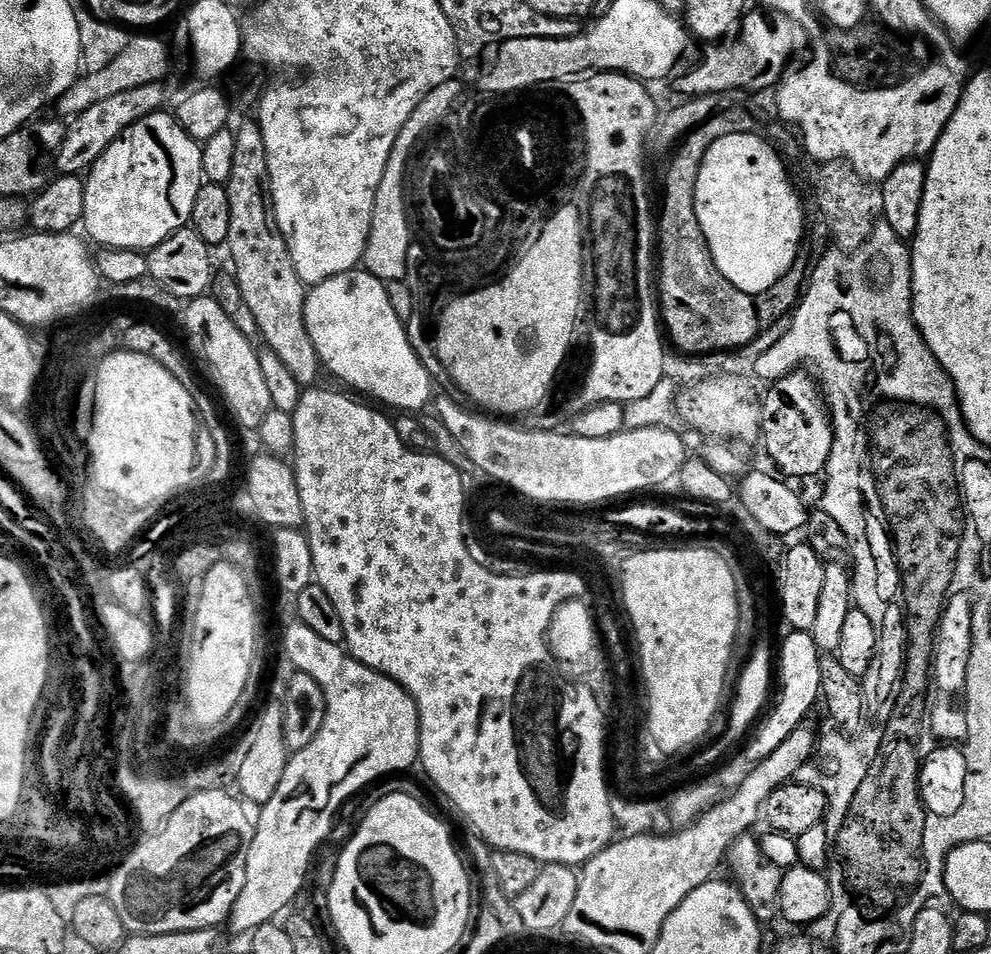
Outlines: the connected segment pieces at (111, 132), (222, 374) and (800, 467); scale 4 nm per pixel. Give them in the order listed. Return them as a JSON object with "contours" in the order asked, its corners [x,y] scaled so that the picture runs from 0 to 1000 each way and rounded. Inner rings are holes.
{"contours":[[[[164,87],[140,90],[135,94],[124,95],[105,107],[92,111],[81,122],[72,127],[71,133],[66,137],[65,148],[61,158],[57,160],[54,176],[58,181],[66,184],[81,184],[88,181],[93,171],[98,168],[106,157],[119,146],[127,135],[135,132],[143,124],[162,116],[165,110]]],[[[213,308],[198,310],[195,314],[189,316],[184,323],[186,331],[186,348],[190,351],[190,356],[194,360],[194,365],[198,368],[198,373],[214,389],[214,398],[222,406],[222,411],[226,414],[226,419],[230,422],[230,428],[234,431],[234,436],[246,449],[261,450],[264,438],[273,430],[272,412],[268,406],[268,399],[264,393],[262,383],[262,369],[255,357],[250,356],[247,350],[239,345],[232,338],[231,330],[220,321]]],[[[804,388],[778,404],[776,411],[769,415],[767,430],[767,455],[769,466],[775,478],[795,499],[823,499],[836,490],[836,481],[840,475],[840,438],[834,427],[834,420],[820,395],[814,389]]]]}

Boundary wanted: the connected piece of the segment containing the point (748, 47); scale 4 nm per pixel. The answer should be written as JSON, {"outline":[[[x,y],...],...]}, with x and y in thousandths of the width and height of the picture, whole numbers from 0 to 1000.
{"outline":[[[767,10],[762,12],[756,12],[750,18],[746,26],[747,39],[736,50],[720,51],[707,67],[700,68],[695,75],[687,74],[681,81],[687,102],[716,99],[731,101],[735,96],[771,96],[774,92],[775,95],[782,93],[796,70],[795,65],[810,53],[812,56],[817,43],[808,25],[795,17],[783,18]]]}

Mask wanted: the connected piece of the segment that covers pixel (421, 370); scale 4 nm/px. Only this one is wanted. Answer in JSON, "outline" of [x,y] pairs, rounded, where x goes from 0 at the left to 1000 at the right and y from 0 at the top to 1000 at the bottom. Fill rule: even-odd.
{"outline":[[[356,283],[349,287],[341,287],[329,296],[318,299],[311,306],[311,316],[307,322],[309,346],[313,346],[313,354],[323,372],[324,383],[331,386],[347,403],[393,423],[396,428],[405,428],[408,434],[423,433],[423,428],[433,427],[437,418],[436,404],[438,397],[431,390],[424,377],[424,369],[413,355],[412,346],[406,331],[395,320],[388,295],[374,289],[369,283]]]}

